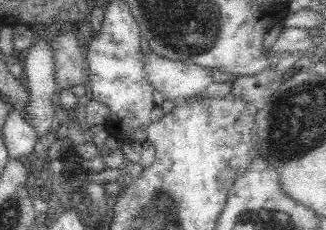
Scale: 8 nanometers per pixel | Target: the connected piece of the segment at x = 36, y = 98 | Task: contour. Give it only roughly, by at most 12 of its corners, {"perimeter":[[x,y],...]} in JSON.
{"perimeter":[[36,39],[23,67],[30,97],[21,116],[51,130],[59,92],[53,48]]}

